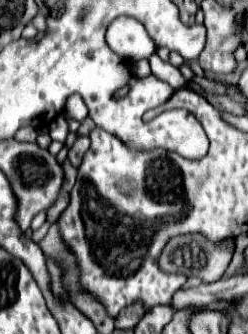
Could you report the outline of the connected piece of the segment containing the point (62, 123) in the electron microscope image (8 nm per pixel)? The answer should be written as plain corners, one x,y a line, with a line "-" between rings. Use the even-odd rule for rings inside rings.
63,116
55,118
55,120
51,122
51,132
49,132
51,140
59,140
59,142
65,142
67,134
69,134
69,128
67,128
67,120
65,120

